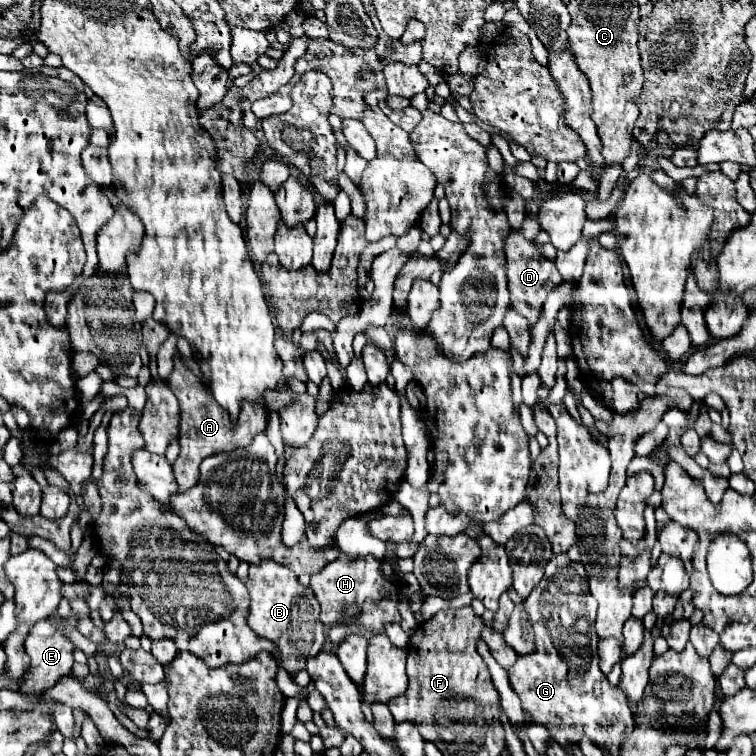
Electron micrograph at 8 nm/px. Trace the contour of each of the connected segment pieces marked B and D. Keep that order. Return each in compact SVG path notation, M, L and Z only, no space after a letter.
M265 559L260 564L249 565L246 588L250 592L250 616L248 626L258 634L278 644L280 648L280 666L292 674L304 670L306 658L316 656L322 650L326 640L324 626L320 622L318 600L308 586L302 586L296 574L288 566L282 566L272 559Z
M510 236L510 238L506 240L504 252L506 252L506 258L508 258L506 278L508 278L510 298L512 298L512 302L526 302L526 304L514 304L514 310L520 312L520 314L524 314L526 318L530 318L530 322L534 324L536 318L532 316L532 306L540 306L540 304L546 300L552 284L558 284L558 282L562 280L562 276L560 276L560 272L556 270L554 262L546 260L544 256L540 256L540 254L536 252L536 248L534 248L528 240L524 240L524 238Z

